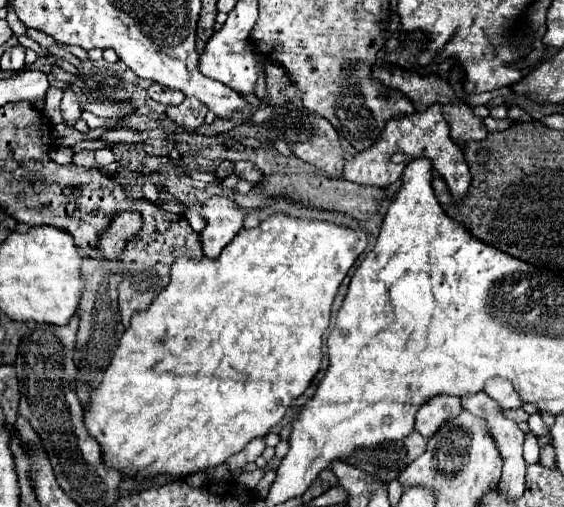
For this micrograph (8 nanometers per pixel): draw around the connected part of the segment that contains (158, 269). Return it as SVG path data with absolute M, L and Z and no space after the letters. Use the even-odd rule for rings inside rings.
M145 198L133 200L131 210L137 210L141 214L143 226L141 226L141 232L135 234L125 244L125 250L121 254L121 260L125 266L123 266L123 280L119 282L117 292L119 292L119 312L121 312L123 326L129 326L131 316L137 310L145 310L145 306L149 306L149 302L153 302L153 298L169 284L169 270L177 258L181 256L191 260L203 258L201 238L189 226L185 216L157 208L149 204Z

